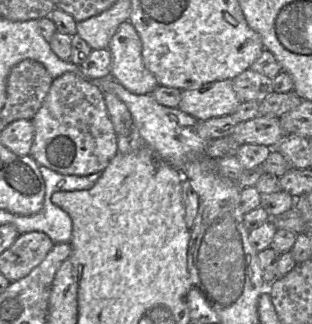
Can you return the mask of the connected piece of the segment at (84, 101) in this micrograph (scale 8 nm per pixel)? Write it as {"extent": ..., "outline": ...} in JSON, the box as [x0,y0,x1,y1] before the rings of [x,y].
{"extent":[30,72,118,175],"outline":[[[67,72],[53,79],[37,113],[31,119],[34,139],[30,156],[42,166],[64,175],[102,172],[118,153],[117,134],[101,87],[82,75]]]}

